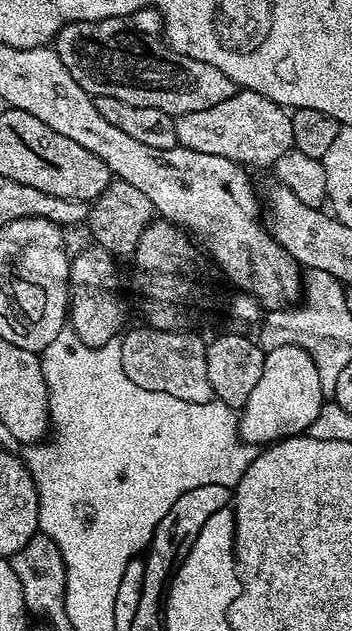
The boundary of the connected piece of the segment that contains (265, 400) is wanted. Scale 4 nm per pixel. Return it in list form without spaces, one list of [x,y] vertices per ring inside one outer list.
[[[282,345],[265,354],[262,374],[238,415],[240,438],[253,445],[267,445],[278,439],[287,439],[289,435],[303,435],[320,419],[320,411],[325,406],[326,397],[322,393],[318,369],[312,358],[301,347]]]

